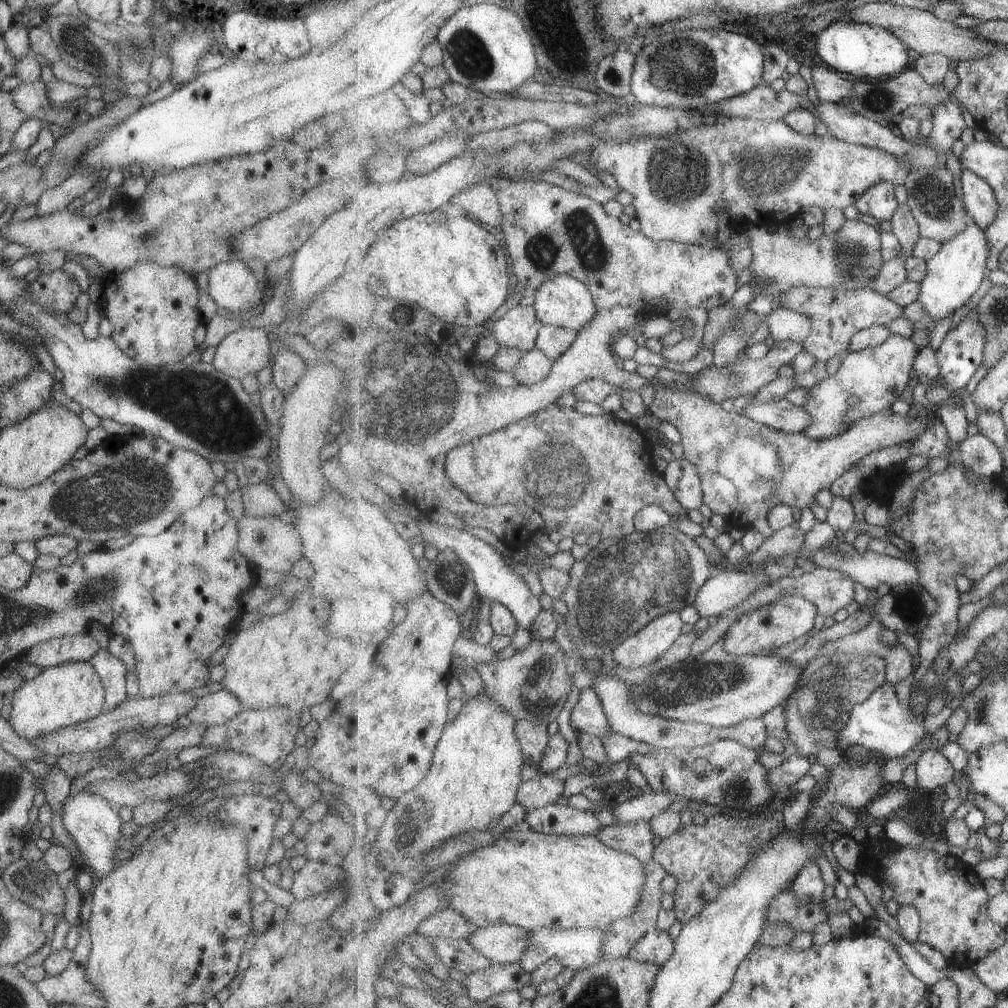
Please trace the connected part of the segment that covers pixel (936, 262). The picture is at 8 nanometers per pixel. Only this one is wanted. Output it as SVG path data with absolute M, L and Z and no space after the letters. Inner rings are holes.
M974 221L966 232L954 240L943 244L942 250L928 261L928 275L921 283L918 302L924 306L926 314L939 324L941 320L952 317L954 312L980 290L982 282L989 274L990 242L988 232Z

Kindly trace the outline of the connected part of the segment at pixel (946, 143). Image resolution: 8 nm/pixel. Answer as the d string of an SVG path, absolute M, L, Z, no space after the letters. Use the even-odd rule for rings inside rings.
M955 99L944 102L934 109L932 121L935 128L931 136L923 141L936 148L940 154L948 154L968 128L968 122L962 110L963 107Z

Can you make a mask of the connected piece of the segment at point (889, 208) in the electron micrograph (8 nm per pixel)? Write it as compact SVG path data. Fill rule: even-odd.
M894 182L876 184L855 206L862 214L871 216L879 222L892 221L901 208L896 196L896 185Z

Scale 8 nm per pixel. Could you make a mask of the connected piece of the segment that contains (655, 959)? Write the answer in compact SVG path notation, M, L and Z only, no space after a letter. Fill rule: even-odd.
M657 929L634 946L631 958L642 964L658 964L663 969L675 955L676 944L671 932L660 933Z

